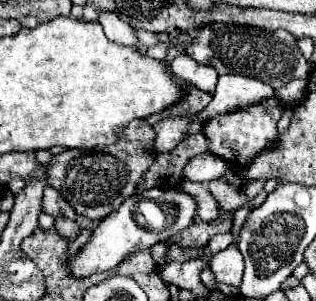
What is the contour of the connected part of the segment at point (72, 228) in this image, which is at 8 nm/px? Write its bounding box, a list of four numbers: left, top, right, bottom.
[55,217,79,239]

